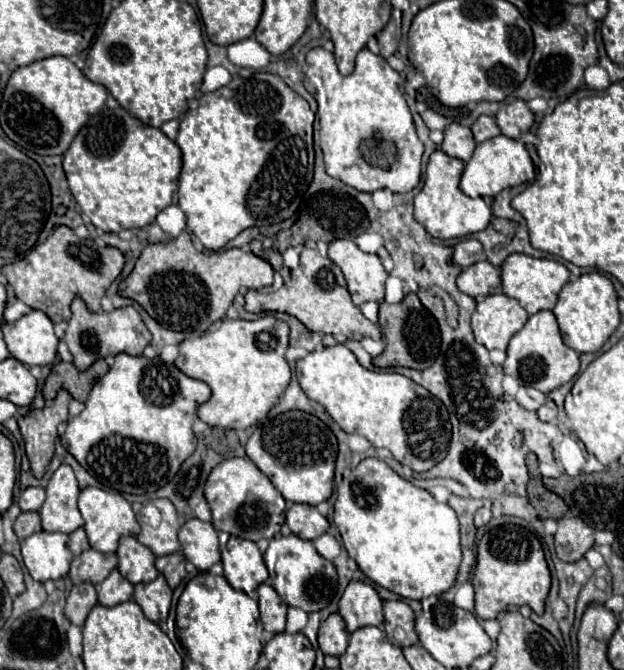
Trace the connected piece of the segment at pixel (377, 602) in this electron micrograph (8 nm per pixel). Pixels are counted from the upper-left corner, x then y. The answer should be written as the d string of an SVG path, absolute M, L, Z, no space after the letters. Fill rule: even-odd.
M350 581L340 603L338 613L342 615L346 629L352 633L366 625L382 627L382 599L376 589L364 581Z

